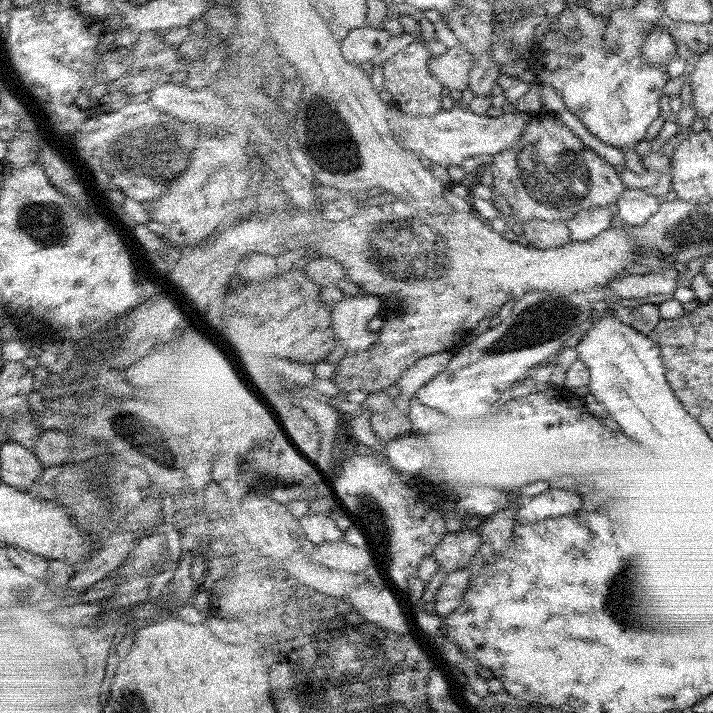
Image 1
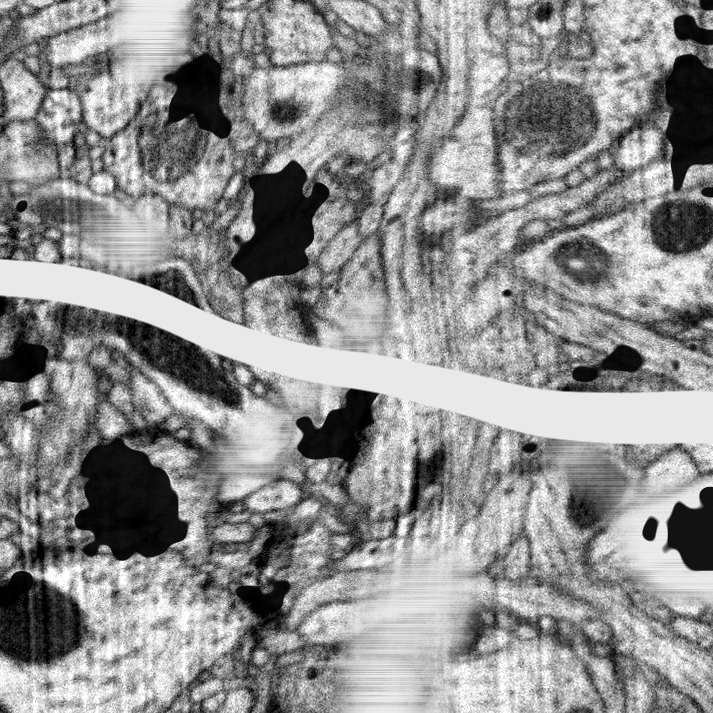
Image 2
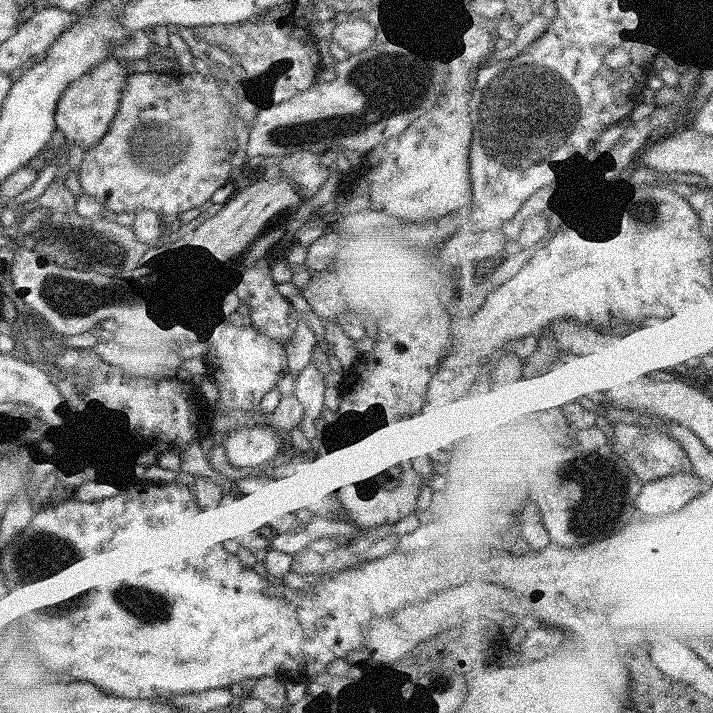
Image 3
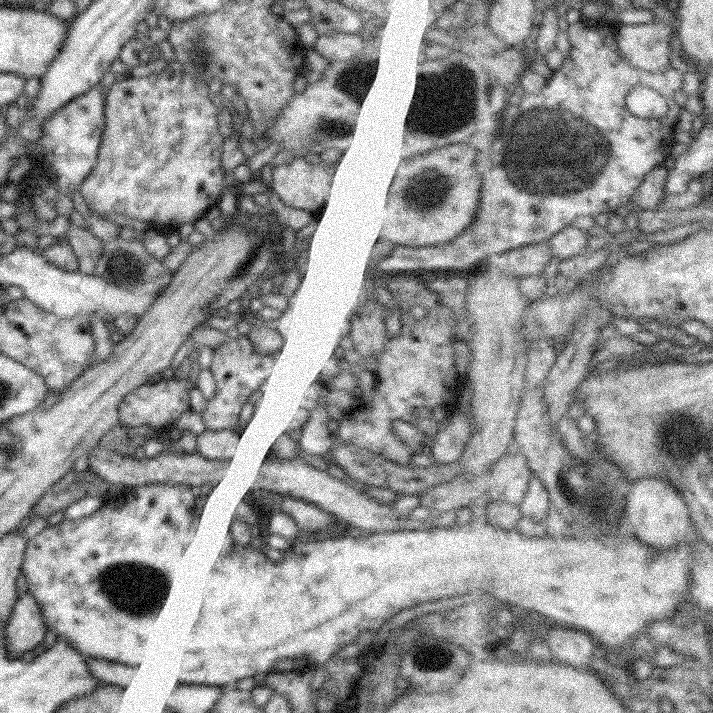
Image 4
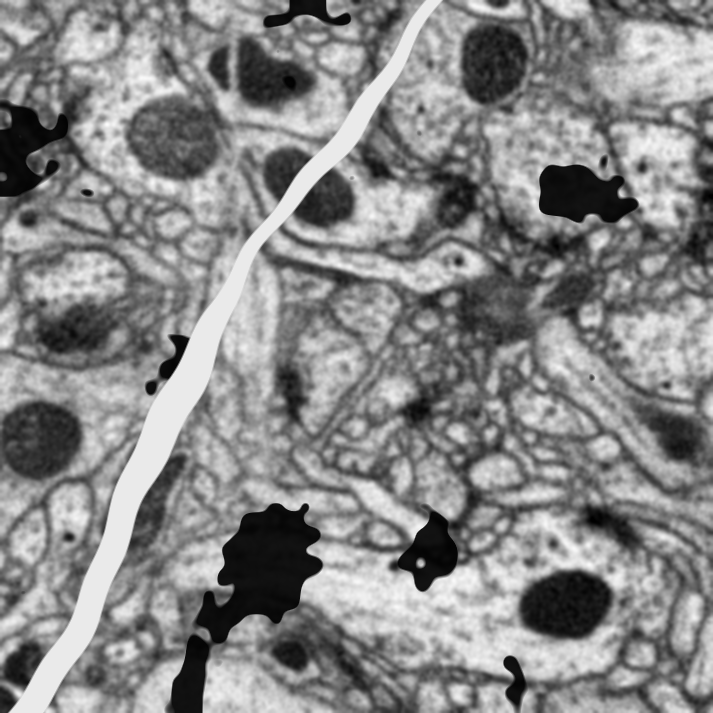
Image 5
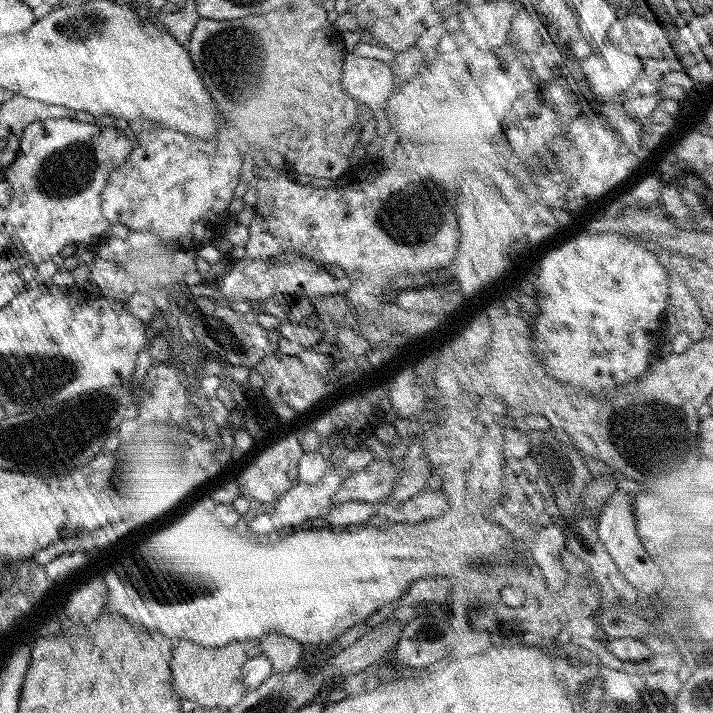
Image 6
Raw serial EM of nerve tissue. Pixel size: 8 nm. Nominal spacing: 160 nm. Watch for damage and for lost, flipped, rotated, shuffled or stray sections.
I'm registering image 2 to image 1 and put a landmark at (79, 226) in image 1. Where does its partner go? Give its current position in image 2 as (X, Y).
(666, 230)

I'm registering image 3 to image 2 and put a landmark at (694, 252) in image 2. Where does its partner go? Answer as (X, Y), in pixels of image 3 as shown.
(671, 237)

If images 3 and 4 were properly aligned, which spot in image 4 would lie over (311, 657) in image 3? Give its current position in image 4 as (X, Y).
(303, 644)

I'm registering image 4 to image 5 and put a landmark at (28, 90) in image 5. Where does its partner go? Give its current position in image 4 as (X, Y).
(694, 108)

